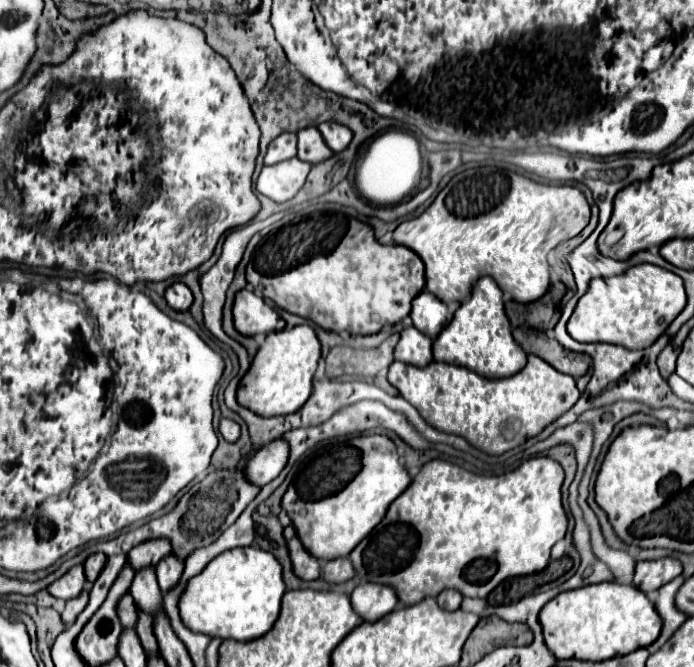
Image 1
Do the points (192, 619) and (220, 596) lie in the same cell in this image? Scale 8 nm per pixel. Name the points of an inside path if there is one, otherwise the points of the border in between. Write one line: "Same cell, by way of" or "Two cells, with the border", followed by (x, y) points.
Same cell, by way of (194, 615), (202, 613)

